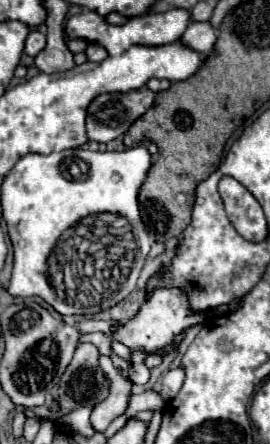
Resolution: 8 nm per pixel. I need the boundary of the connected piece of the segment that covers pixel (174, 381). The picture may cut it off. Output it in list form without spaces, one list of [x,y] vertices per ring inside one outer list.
[[[172,368],[164,374],[162,378],[162,390],[160,390],[160,398],[164,402],[170,402],[182,388],[184,384],[184,368]]]

